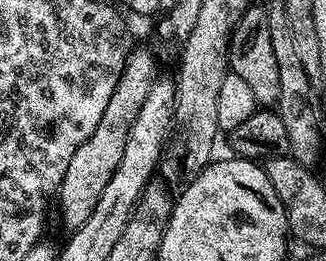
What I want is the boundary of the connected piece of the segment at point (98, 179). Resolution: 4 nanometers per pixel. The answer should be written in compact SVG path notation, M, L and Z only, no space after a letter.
M129 48L118 87L114 87L114 95L110 95L110 103L106 103L102 120L98 127L94 127L94 135L90 135L90 139L86 139L86 143L74 151L74 159L70 159L70 167L66 167L66 175L60 184L60 217L68 231L80 229L82 223L90 219L94 207L98 207L98 199L102 199L106 183L110 183L114 171L118 171L118 163L122 163L122 151L126 151L130 127L134 127L134 119L138 119L138 111L142 111L142 103L146 103L146 95L150 93L150 87L157 77L156 61L151 51Z

